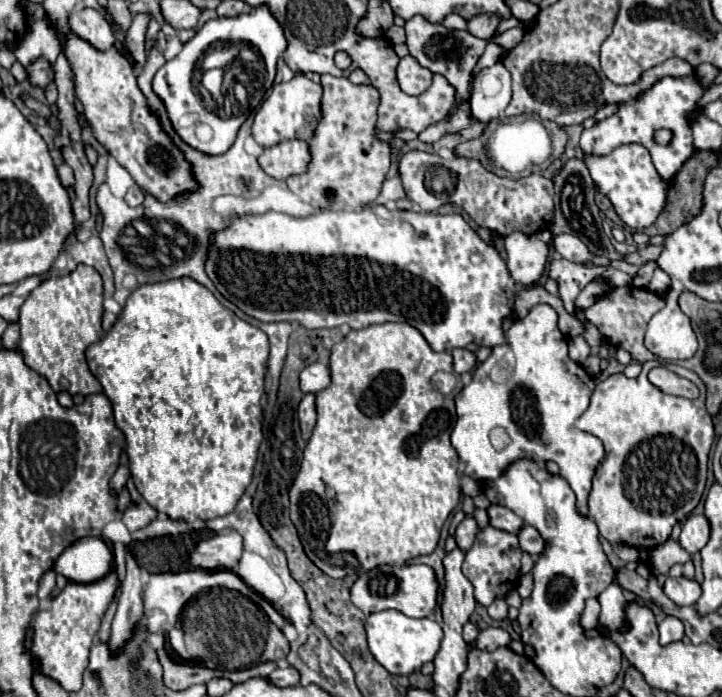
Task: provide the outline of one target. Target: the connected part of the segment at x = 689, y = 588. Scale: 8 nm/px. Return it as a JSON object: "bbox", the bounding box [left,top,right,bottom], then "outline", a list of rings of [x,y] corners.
{"bbox":[664,576,702,606],"outline":[[[668,576],[664,582],[664,594],[678,606],[694,606],[702,594],[702,588],[696,580],[688,580],[684,576],[680,578]]]}

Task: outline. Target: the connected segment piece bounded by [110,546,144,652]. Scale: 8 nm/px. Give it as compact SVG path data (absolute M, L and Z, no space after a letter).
M126 546L126 576L122 580L118 610L112 622L112 636L110 636L112 652L124 646L124 642L132 636L132 626L136 626L138 620L142 618L142 590L144 586L140 582L140 568L136 564L136 558Z

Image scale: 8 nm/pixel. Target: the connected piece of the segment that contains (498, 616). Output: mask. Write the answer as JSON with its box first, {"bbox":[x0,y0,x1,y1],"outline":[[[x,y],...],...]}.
{"bbox":[488,598,508,620],"outline":[[[498,598],[498,600],[492,602],[492,606],[488,608],[488,614],[490,614],[492,620],[506,620],[506,618],[508,618],[508,604],[506,604],[502,598]]]}

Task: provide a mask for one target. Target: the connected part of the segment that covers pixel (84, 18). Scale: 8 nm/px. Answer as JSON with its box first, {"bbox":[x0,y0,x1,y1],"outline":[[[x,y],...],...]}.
{"bbox":[68,8,116,50],"outline":[[[78,8],[70,14],[68,18],[68,24],[70,24],[70,30],[86,40],[88,44],[92,44],[96,50],[110,50],[116,42],[112,30],[110,30],[110,24],[104,20],[104,16],[94,10],[94,8]]]}

